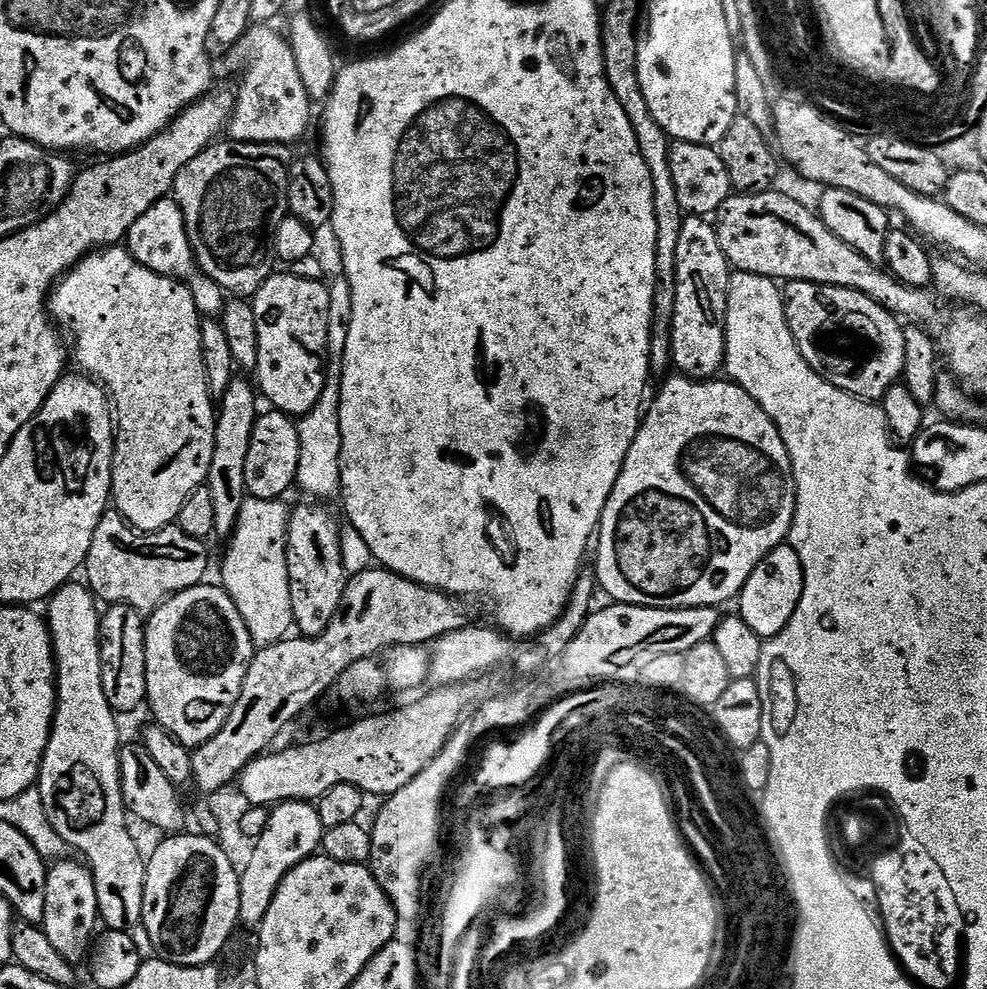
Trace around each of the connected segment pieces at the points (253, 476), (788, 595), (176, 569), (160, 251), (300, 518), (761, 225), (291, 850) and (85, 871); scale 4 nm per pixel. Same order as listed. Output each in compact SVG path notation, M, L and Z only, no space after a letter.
M268 410L268 413L257 415L254 434L250 434L250 450L246 453L246 486L251 498L263 500L279 500L287 497L287 492L294 488L302 446L300 445L300 429L293 417L285 412Z
M785 542L779 544L758 566L754 566L754 574L746 578L746 586L742 586L738 597L738 614L765 641L771 636L782 634L794 618L794 610L798 610L798 602L802 602L804 593L804 571L802 570L802 558L798 558L798 550L794 550L791 544Z
M109 510L98 522L98 530L94 530L94 542L90 542L86 561L86 584L92 589L97 601L104 603L105 600L105 605L129 604L141 614L151 614L159 604L174 594L205 583L207 576L204 575L208 572L208 546L203 540L190 538L190 534L186 534L178 526L169 526L157 532L139 532L119 512Z
M165 198L150 206L150 210L146 210L146 214L142 214L142 218L138 218L138 222L128 231L126 247L135 260L142 262L142 266L154 270L159 276L186 282L194 294L201 317L216 318L221 315L226 303L226 293L218 286L218 282L200 271L184 214L175 199Z
M304 502L289 515L287 536L287 568L290 574L292 619L295 629L305 638L325 632L334 614L342 606L350 573L344 569L340 533L342 524L335 520L325 505Z
M749 192L733 194L715 213L714 223L722 254L737 272L765 276L777 282L805 280L815 284L829 284L866 294L893 316L926 322L936 312L933 293L928 288L911 288L897 280L877 261L866 258L854 246L846 246L813 209L800 205L780 192Z
M285 801L271 811L268 826L255 841L255 848L240 875L239 916L243 927L259 927L282 878L321 849L325 831L315 805L307 801Z
M75 859L57 860L48 868L48 877L46 878L46 906L45 916L42 923L46 938L50 938L54 950L62 954L73 966L79 965L89 955L90 949L94 944L94 937L97 935L97 926L101 923L99 910L98 893L95 889L95 880L91 871L83 863L75 864Z

